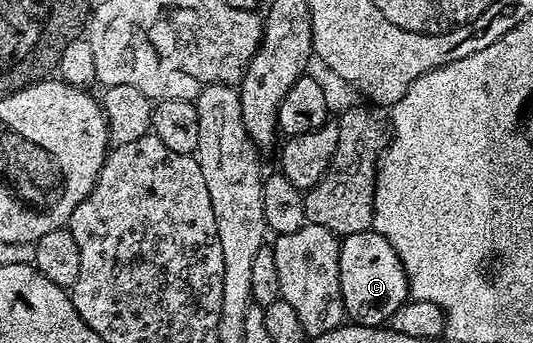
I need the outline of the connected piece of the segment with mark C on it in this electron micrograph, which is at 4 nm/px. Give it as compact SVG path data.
M372 229L351 233L340 240L339 285L345 314L356 326L380 327L410 298L409 282L399 253L391 249L391 241Z

